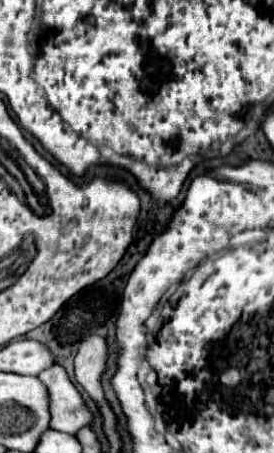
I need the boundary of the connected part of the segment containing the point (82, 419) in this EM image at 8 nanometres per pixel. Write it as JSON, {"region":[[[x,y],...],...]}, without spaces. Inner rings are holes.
{"region":[[[54,364],[42,370],[38,380],[44,384],[48,394],[50,430],[74,434],[92,420],[92,414],[86,410],[80,392],[74,388],[74,382],[68,378],[62,366]]]}

